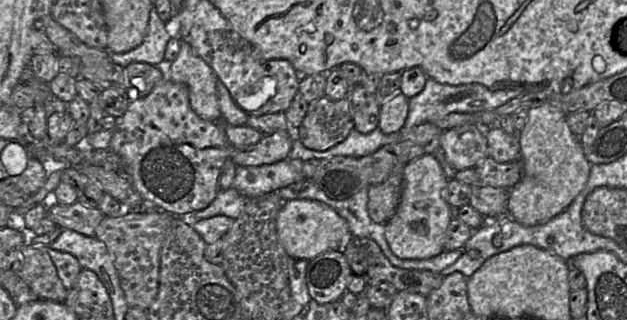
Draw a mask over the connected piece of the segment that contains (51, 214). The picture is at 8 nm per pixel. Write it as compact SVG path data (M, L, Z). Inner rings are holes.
M76 202L72 205L57 203L47 210L46 217L62 229L70 229L88 237L95 237L96 228L105 215L98 207L89 207Z

